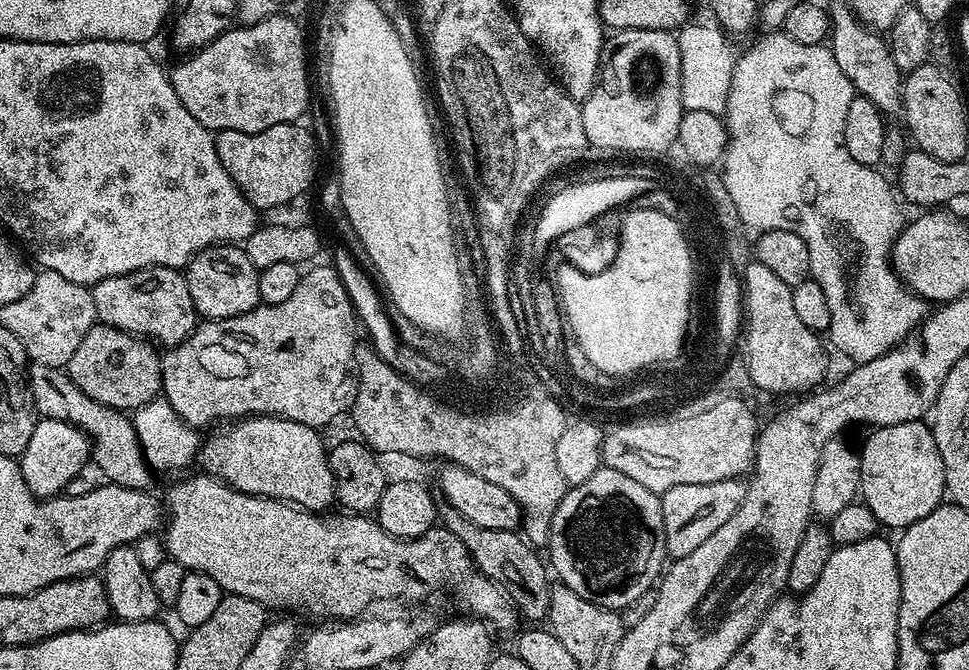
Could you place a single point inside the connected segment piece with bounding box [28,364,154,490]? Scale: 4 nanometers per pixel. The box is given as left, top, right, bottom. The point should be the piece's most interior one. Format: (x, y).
(115, 445)

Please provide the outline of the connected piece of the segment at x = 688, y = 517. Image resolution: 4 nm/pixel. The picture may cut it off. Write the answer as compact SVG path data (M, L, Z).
M743 479L722 482L698 482L683 484L666 490L660 496L662 526L664 527L664 551L669 557L679 558L698 550L710 534L715 534L725 522L734 518L734 510L742 506L746 484Z

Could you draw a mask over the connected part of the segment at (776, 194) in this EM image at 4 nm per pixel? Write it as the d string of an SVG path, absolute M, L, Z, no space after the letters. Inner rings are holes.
M782 30L769 31L762 36L764 37L753 48L746 49L742 54L739 53L736 69L732 71L730 94L722 113L728 132L728 144L722 159L724 185L726 190L730 190L730 198L734 198L734 206L738 206L738 218L742 218L745 229L756 228L755 230L760 232L790 230L794 234L798 234L798 238L802 238L802 242L806 242L806 250L810 250L811 279L816 280L818 286L822 286L823 292L826 293L826 302L830 306L830 326L826 333L827 339L830 344L830 339L832 339L833 346L842 355L849 356L852 362L865 364L868 360L878 358L895 348L896 345L904 343L924 323L930 312L929 305L916 293L911 292L907 284L903 283L896 275L891 261L892 244L899 238L900 230L906 223L906 216L900 213L901 201L898 199L893 185L882 178L873 165L854 162L854 158L850 158L850 150L846 150L846 113L850 110L854 89L850 78L846 78L846 74L842 74L842 66L838 66L831 47L824 44L802 46L802 42L794 42L794 38L790 38Z

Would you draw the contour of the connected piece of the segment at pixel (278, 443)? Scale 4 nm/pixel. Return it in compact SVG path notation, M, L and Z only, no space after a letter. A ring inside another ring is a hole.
M250 416L247 418L237 419L235 422L229 423L227 426L220 426L215 429L216 433L212 437L205 439L202 444L202 461L204 460L203 471L209 476L219 477L225 484L236 488L239 492L245 492L247 496L266 496L269 500L286 500L289 504L295 504L298 508L305 508L307 512L317 514L323 513L336 500L336 483L332 477L332 471L328 465L328 448L319 431L310 426L306 426L302 422L294 422L293 420L282 420L279 416Z

